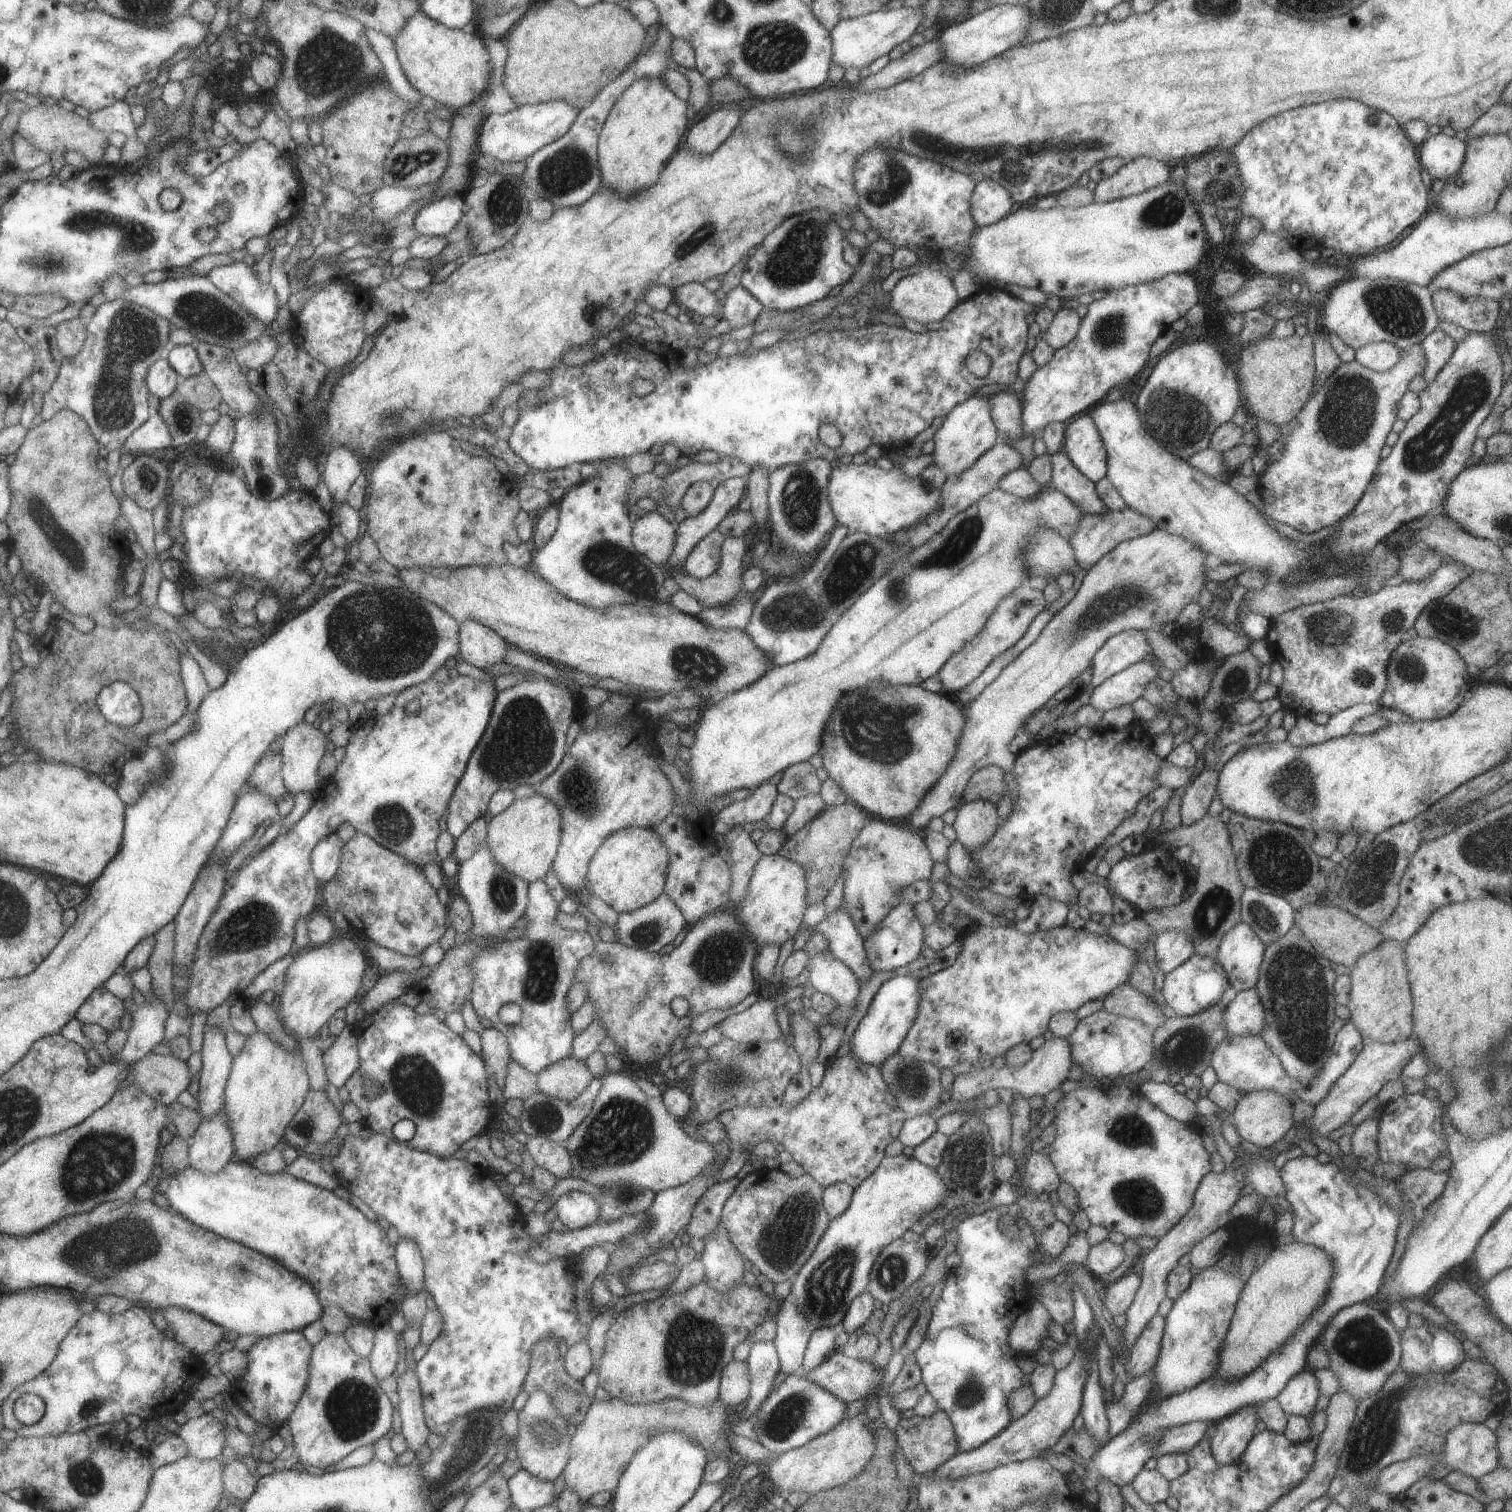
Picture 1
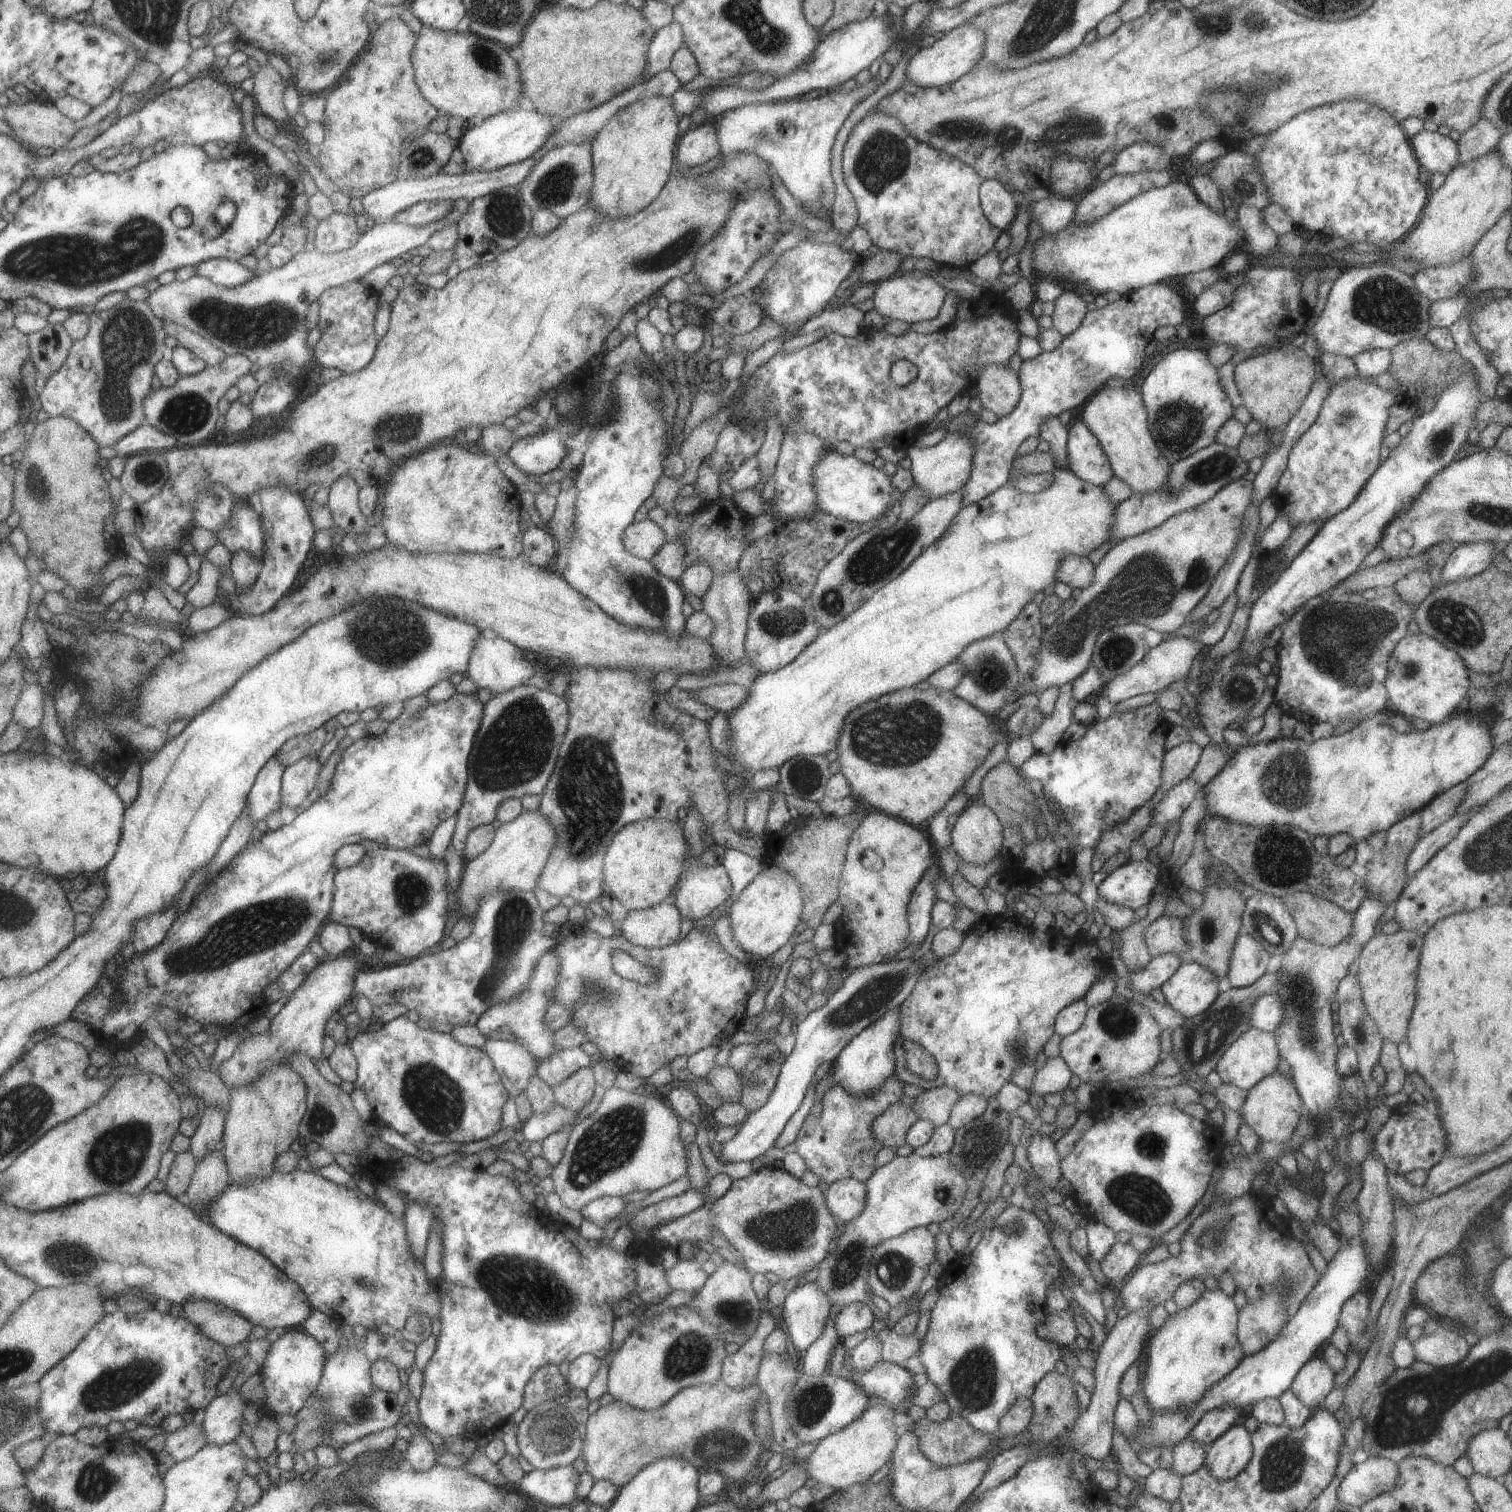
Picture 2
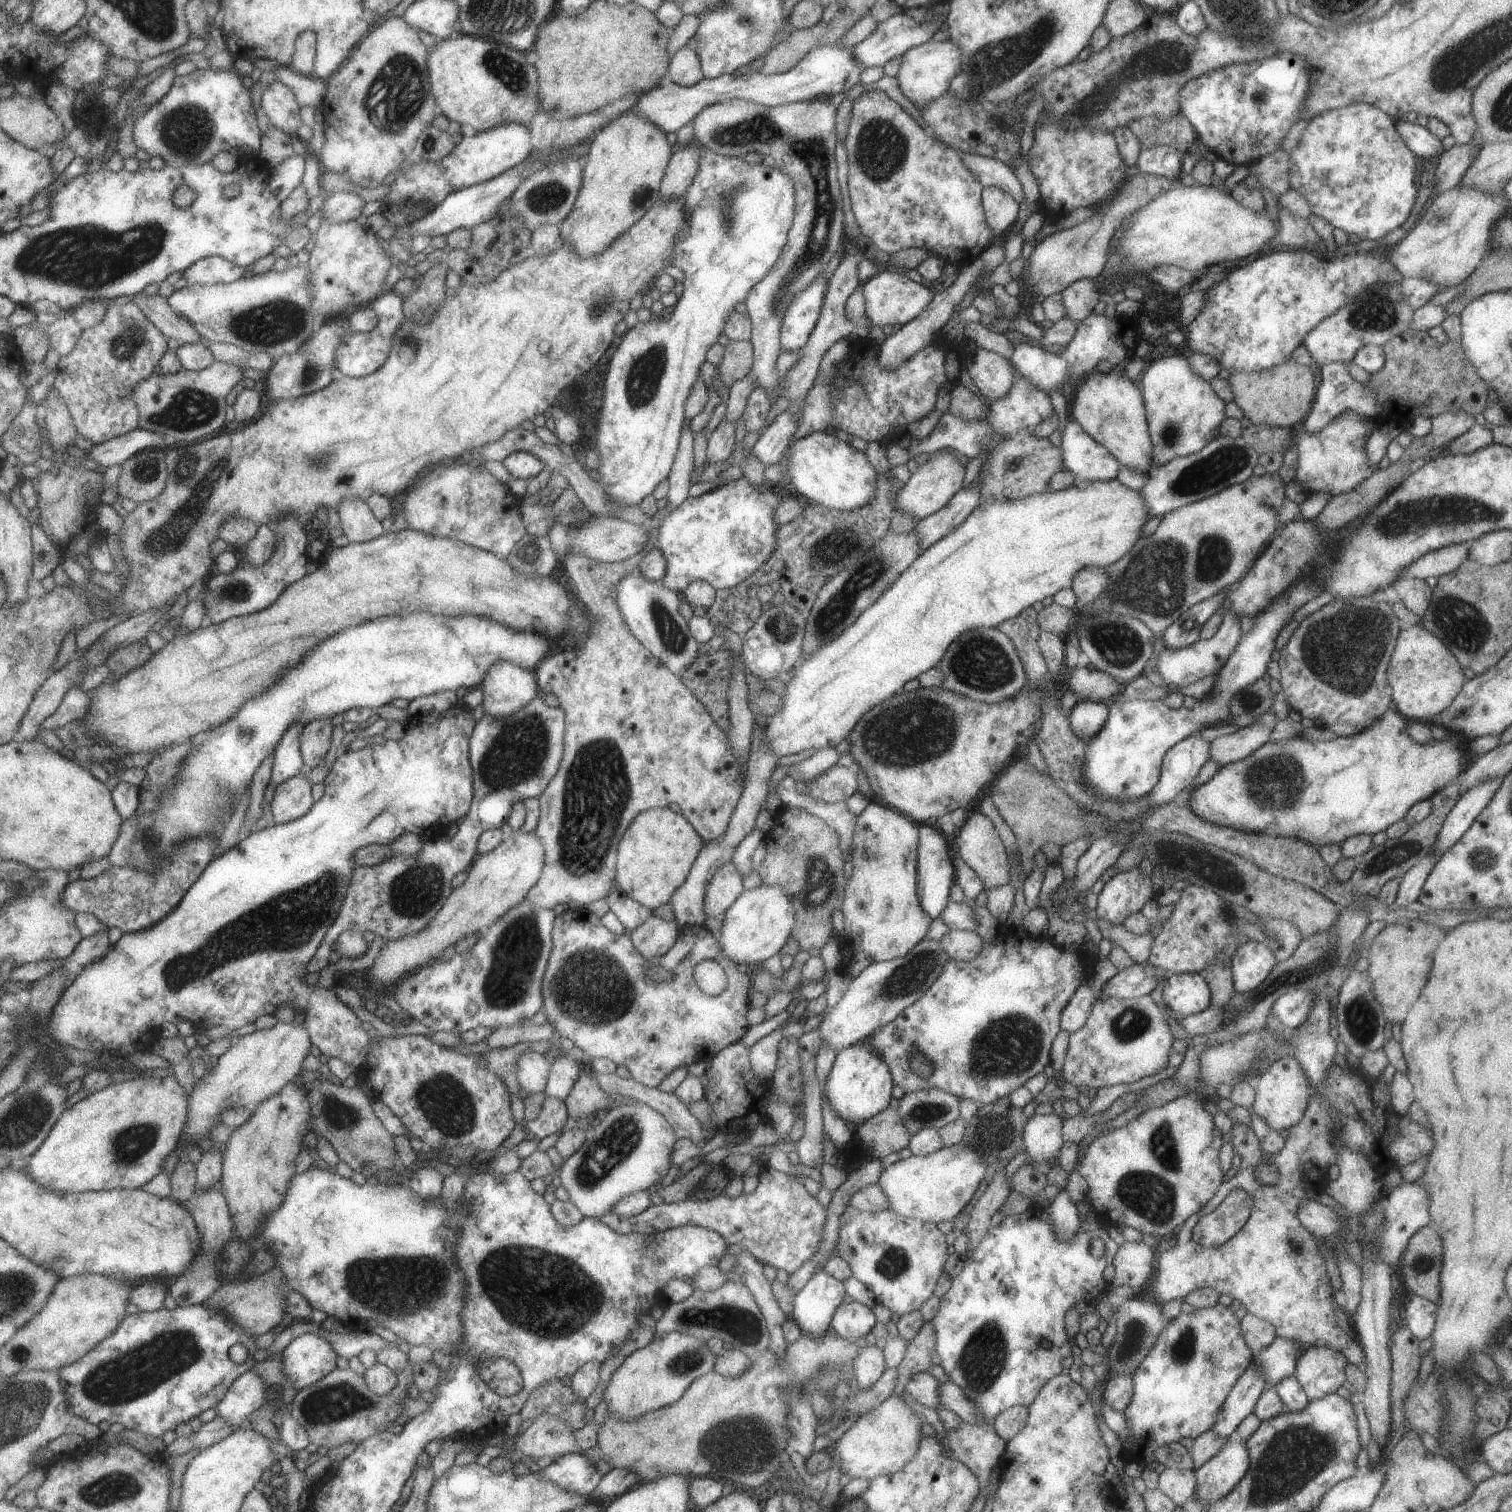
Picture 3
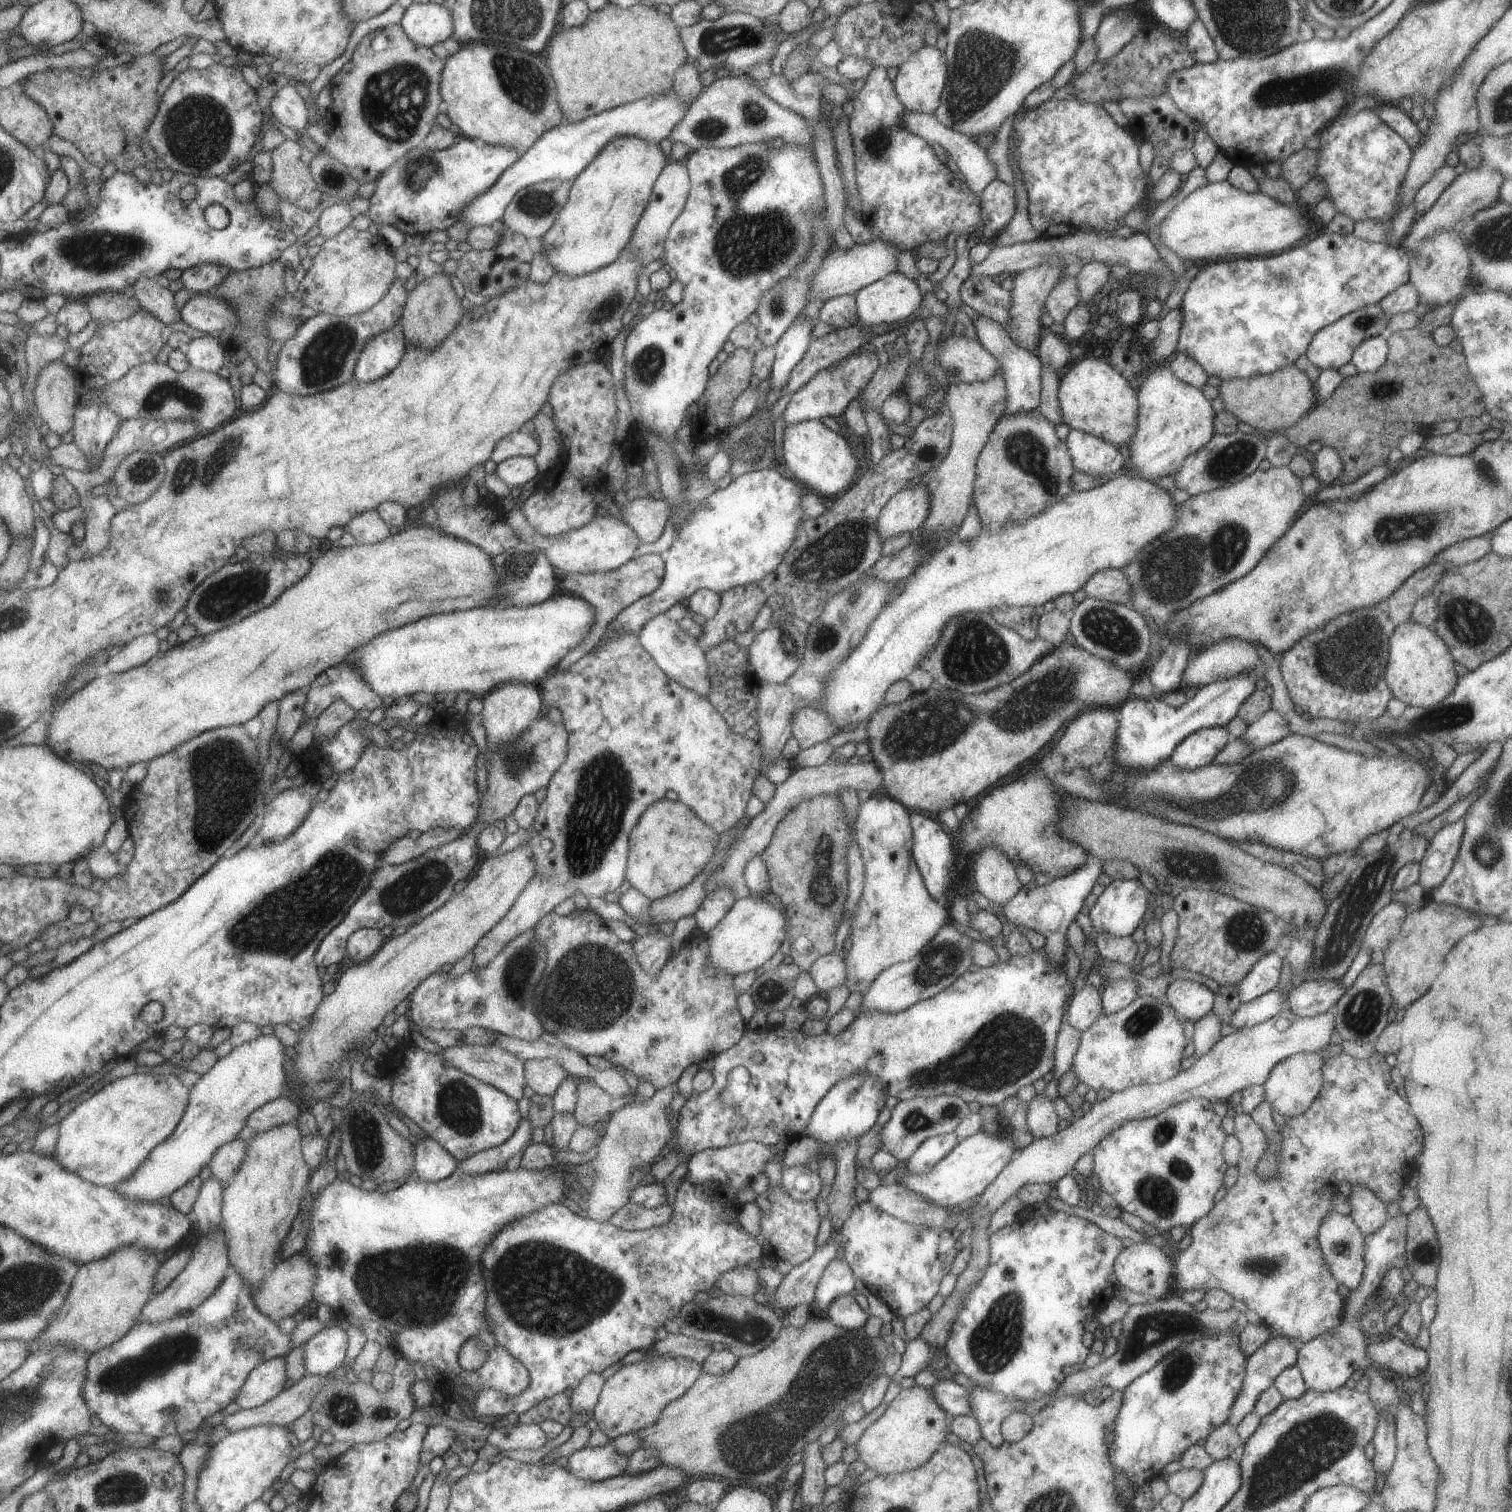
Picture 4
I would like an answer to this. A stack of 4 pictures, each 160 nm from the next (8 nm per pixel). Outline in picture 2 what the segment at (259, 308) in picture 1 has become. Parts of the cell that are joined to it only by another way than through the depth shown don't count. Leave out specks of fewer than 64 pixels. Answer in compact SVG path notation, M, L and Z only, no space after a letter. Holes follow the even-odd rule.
M215 258L199 264L196 267L196 274L229 288L247 284L249 280L260 275L256 270L244 268L241 262L223 258Z

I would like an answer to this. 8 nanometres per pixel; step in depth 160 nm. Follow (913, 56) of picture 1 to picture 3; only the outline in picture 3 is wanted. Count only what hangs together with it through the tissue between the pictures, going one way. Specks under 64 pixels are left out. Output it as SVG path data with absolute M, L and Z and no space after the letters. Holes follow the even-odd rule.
M830 99L828 102L803 100L773 107L761 106L749 100L727 100L727 102L715 102L707 106L692 120L695 130L694 139L699 140L703 146L707 146L710 152L719 156L744 156L751 152L759 153L763 157L770 156L779 174L787 176L787 180L791 180L793 184L795 209L787 241L781 248L781 254L770 272L751 286L751 290L747 292L743 300L751 322L749 342L753 348L751 369L747 376L751 376L751 382L755 382L757 388L763 388L769 396L775 394L775 388L782 375L775 368L775 363L781 351L779 332L783 314L787 311L787 304L795 298L795 294L799 294L799 290L805 290L807 284L811 284L819 272L823 272L829 259L837 250L837 246L844 240L843 206L834 158L835 116L836 108Z

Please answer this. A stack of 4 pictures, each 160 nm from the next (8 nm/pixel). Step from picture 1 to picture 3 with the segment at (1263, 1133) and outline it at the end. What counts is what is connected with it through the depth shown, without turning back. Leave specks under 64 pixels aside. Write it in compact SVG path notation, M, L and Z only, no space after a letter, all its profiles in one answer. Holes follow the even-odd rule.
M1290 1054L1284 1055L1269 1067L1264 1068L1253 1082L1252 1087L1255 1092L1254 1102L1251 1106L1253 1114L1257 1114L1276 1133L1299 1123L1312 1095L1312 1090L1309 1088L1309 1082L1307 1082L1303 1070L1299 1068L1299 1064Z

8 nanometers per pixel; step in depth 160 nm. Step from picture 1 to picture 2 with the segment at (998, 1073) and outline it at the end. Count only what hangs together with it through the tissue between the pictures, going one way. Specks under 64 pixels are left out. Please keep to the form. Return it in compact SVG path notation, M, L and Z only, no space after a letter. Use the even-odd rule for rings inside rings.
M1060 1056L1047 1058L1043 1066L1035 1070L1031 1080L1029 1092L1038 1096L1061 1093L1068 1088L1071 1072ZM949 1086L923 1090L913 1098L915 1102L912 1108L918 1119L929 1120L935 1127L947 1123L950 1109L960 1096L961 1094L955 1088L949 1088Z

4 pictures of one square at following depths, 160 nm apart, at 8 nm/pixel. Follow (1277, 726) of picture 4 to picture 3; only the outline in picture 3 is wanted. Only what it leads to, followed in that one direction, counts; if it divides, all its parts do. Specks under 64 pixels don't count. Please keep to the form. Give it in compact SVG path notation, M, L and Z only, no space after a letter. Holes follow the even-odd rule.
M1270 709L1246 728L1240 728L1228 736L1215 738L1209 742L1209 760L1217 762L1219 768L1242 760L1259 746L1268 743L1269 734L1277 722L1275 714Z

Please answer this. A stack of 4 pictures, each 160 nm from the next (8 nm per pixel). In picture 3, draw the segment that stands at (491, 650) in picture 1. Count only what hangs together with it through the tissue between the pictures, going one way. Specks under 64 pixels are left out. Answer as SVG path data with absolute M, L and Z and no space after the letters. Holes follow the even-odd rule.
M507 660L493 662L487 672L483 672L479 686L484 714L493 718L506 718L513 714L538 692L534 670L521 668Z

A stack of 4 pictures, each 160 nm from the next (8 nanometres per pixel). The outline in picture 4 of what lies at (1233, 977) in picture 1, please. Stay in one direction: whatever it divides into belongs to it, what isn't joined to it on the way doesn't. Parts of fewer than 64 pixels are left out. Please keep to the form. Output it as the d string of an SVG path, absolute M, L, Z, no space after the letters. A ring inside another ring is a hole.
M1279 951L1263 955L1251 970L1238 982L1238 997L1241 1003L1255 1000L1277 988L1281 972L1282 956Z

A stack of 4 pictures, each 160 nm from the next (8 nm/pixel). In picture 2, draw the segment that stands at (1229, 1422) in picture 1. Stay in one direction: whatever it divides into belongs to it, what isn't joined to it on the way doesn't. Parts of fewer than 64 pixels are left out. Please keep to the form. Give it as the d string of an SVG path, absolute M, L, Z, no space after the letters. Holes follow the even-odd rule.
M1240 1421L1206 1447L1204 1464L1213 1478L1228 1480L1247 1466L1251 1456L1250 1433Z

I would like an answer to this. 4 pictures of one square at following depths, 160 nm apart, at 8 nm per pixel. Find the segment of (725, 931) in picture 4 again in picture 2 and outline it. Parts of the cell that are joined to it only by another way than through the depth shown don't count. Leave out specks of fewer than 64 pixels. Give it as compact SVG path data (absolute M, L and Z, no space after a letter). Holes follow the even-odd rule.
M761 863L759 874L749 882L729 908L728 922L733 942L747 956L759 956L769 962L773 953L783 947L794 934L802 908L802 893L797 880L776 863L768 866Z

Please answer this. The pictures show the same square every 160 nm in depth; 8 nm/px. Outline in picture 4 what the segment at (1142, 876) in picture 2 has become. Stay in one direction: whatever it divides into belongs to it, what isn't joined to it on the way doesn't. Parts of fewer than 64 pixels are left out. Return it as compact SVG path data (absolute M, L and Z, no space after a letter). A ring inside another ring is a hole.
M1139 879L1111 881L1088 912L1094 934L1131 935L1147 912L1149 893Z

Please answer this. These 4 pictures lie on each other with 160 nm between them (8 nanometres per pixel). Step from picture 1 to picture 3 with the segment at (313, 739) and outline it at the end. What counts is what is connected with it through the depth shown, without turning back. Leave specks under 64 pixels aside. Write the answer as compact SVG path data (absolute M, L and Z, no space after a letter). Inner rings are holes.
M301 770L297 776L279 785L271 803L273 824L279 825L298 820L307 815L314 804L311 798L311 784L308 770Z

